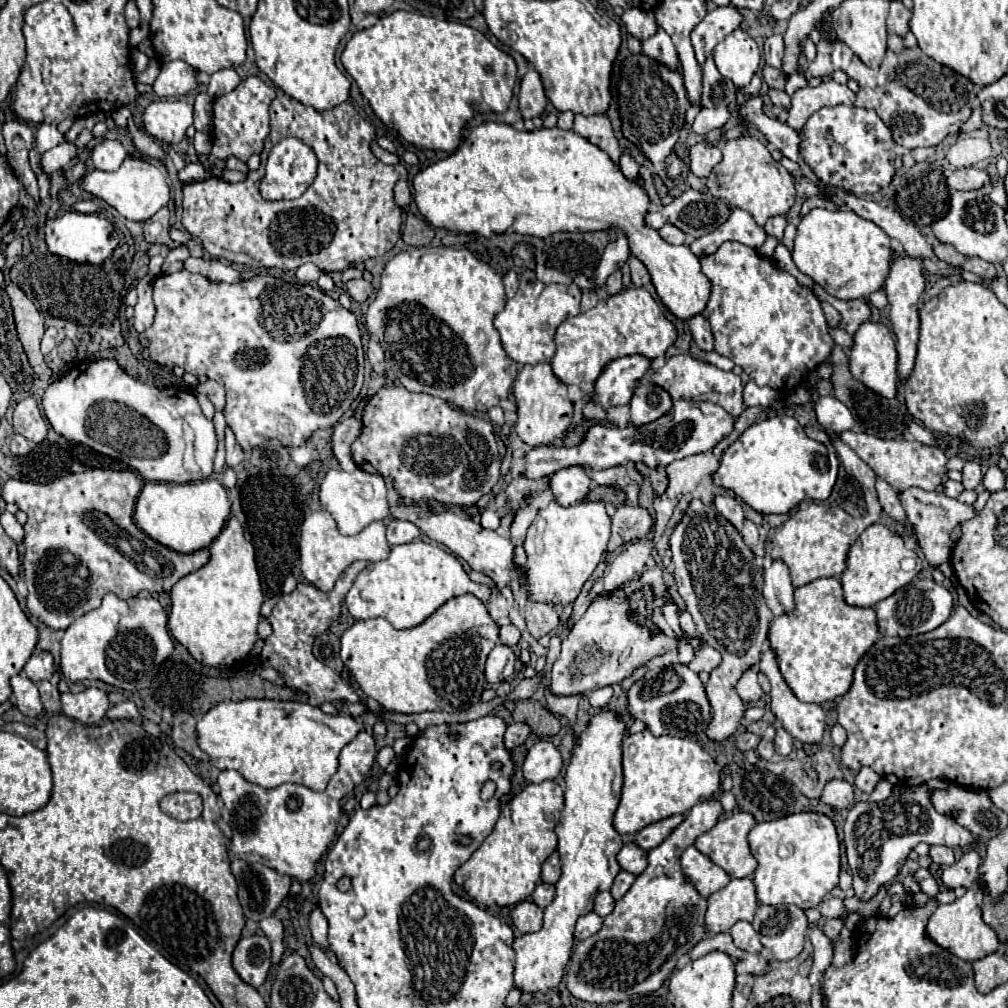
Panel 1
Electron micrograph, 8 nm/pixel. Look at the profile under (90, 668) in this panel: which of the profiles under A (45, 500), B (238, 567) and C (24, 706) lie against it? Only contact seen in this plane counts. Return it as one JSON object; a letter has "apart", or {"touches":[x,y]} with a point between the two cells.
{"A":{"touches":[99,606]},"B":{"touches":[168,629]},"C":"apart"}

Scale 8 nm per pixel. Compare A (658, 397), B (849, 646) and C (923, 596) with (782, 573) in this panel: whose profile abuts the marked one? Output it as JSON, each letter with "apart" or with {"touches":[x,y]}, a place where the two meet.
{"A":"apart","B":{"touches":[794,607]},"C":"apart"}

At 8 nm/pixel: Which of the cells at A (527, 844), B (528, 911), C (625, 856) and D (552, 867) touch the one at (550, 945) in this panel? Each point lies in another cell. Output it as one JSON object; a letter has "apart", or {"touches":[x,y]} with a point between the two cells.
{"A":{"touches":[559,816]},"B":{"touches":[538,929]},"C":{"touches":[618,853]},"D":{"touches":[560,864]}}

